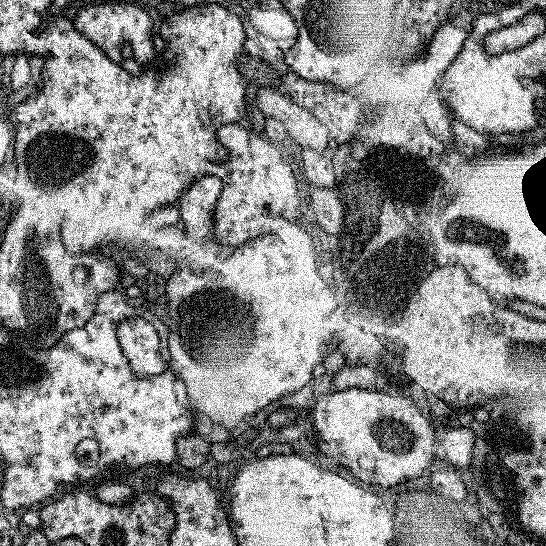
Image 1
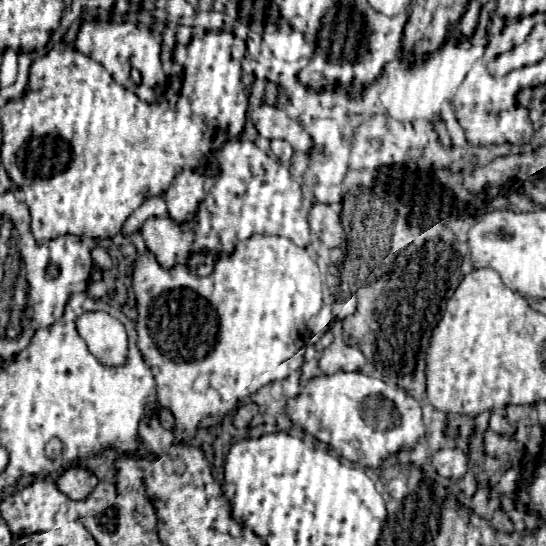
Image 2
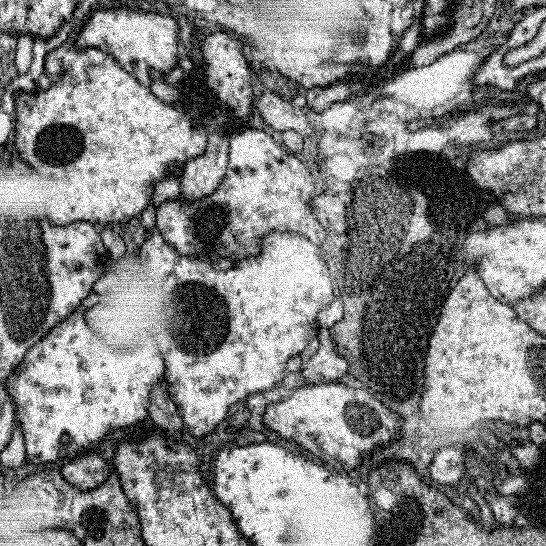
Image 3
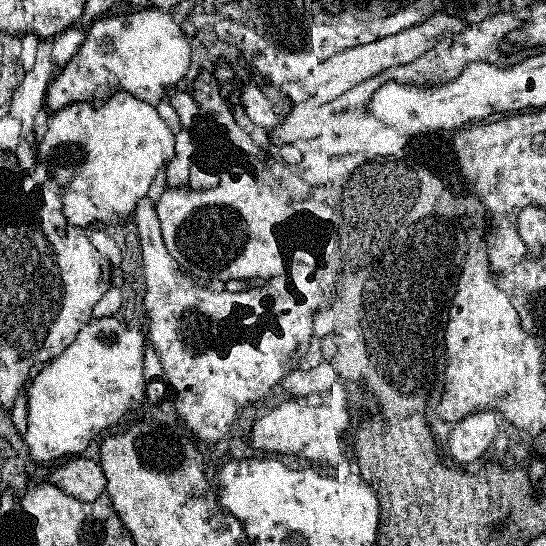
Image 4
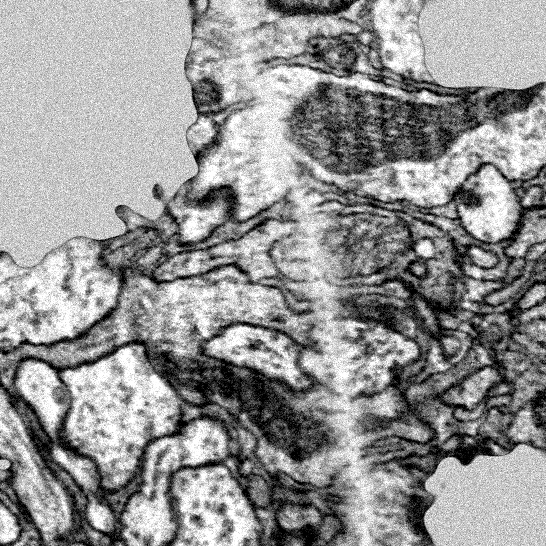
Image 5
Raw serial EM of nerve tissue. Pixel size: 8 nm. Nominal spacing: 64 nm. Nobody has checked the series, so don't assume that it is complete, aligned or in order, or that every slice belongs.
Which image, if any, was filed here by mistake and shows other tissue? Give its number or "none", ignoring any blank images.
5

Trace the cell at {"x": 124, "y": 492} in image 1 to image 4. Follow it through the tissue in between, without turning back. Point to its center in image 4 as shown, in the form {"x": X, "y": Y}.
{"x": 80, "y": 478}

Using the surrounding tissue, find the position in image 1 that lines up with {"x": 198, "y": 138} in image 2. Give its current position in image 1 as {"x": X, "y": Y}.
{"x": 191, "y": 118}

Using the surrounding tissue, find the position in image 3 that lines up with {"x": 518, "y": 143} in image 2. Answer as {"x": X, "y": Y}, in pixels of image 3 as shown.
{"x": 530, "y": 135}

